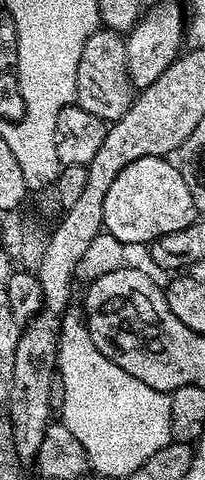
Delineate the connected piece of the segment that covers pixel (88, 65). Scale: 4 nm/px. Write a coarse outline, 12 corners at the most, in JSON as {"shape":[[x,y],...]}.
{"shape":[[109,29],[84,41],[77,106],[107,121],[134,103],[125,38]]}

